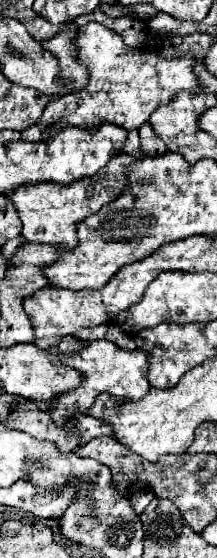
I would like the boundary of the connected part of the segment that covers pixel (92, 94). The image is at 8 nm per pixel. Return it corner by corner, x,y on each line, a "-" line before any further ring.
89,22
79,28
77,36
79,46
79,62
87,64
91,82
83,92
69,94
65,98
53,100
39,124
25,130
27,142
45,142
57,136
67,126
77,126
89,132
95,132
103,122
115,124
129,130
141,128
145,120
159,108
159,104
167,104
171,96
177,92
201,92
199,82
191,72
191,56
177,56
171,60
163,60
161,56
151,56
151,52
141,52
139,48
129,48
119,34
107,30
103,24

